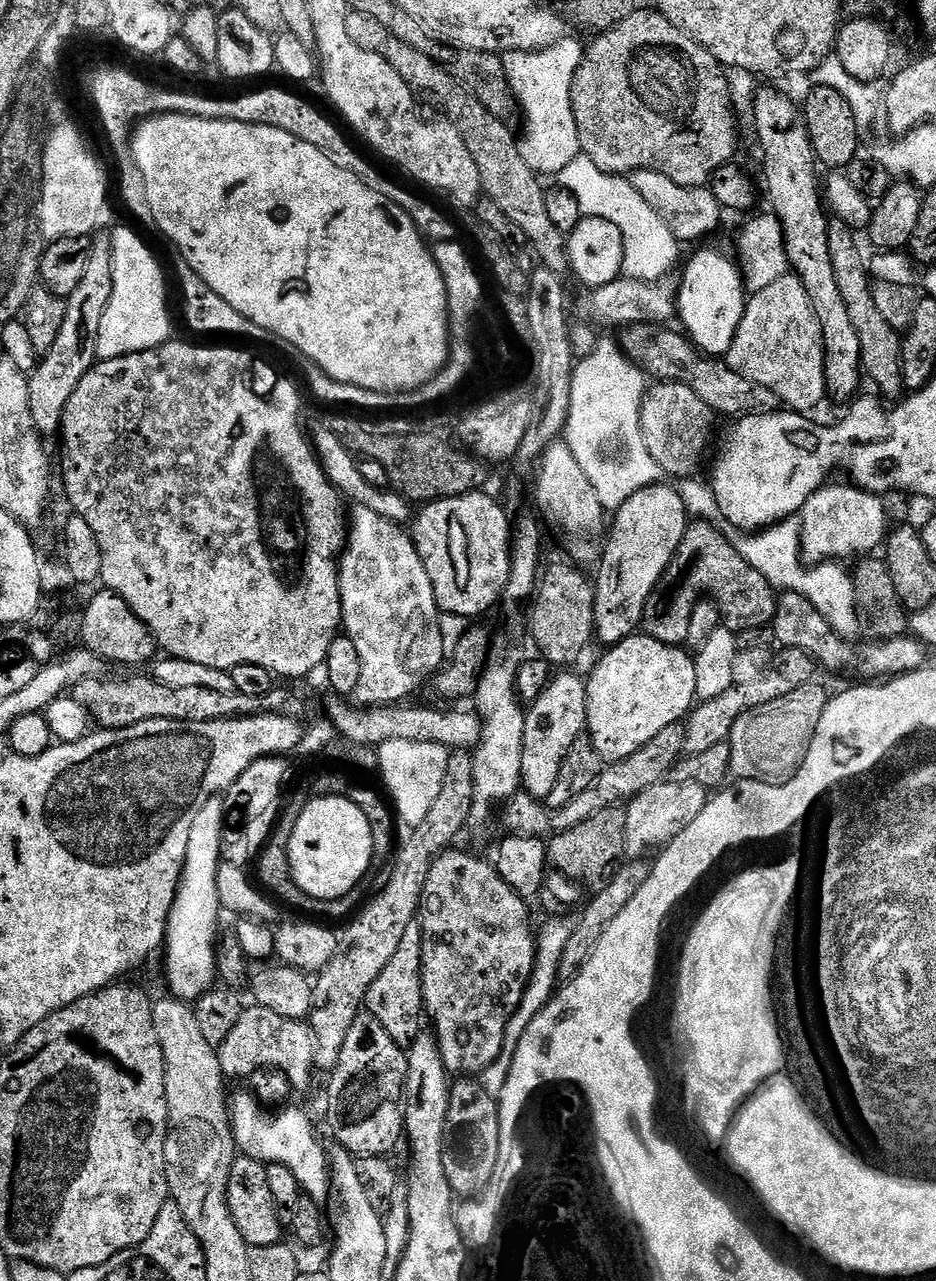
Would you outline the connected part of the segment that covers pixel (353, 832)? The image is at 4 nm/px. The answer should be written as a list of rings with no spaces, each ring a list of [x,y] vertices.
[[[323,796],[317,800],[312,800],[302,810],[302,814],[298,818],[298,822],[294,826],[294,830],[290,834],[290,842],[288,843],[288,861],[290,862],[290,870],[292,871],[292,877],[296,885],[304,891],[308,896],[313,896],[319,900],[325,902],[331,902],[331,900],[340,900],[347,892],[352,892],[360,884],[360,879],[368,872],[368,867],[372,864],[372,852],[377,851],[374,838],[370,834],[370,822],[366,822],[366,814],[362,814],[362,810],[354,802],[350,802],[346,798],[341,796]]]

